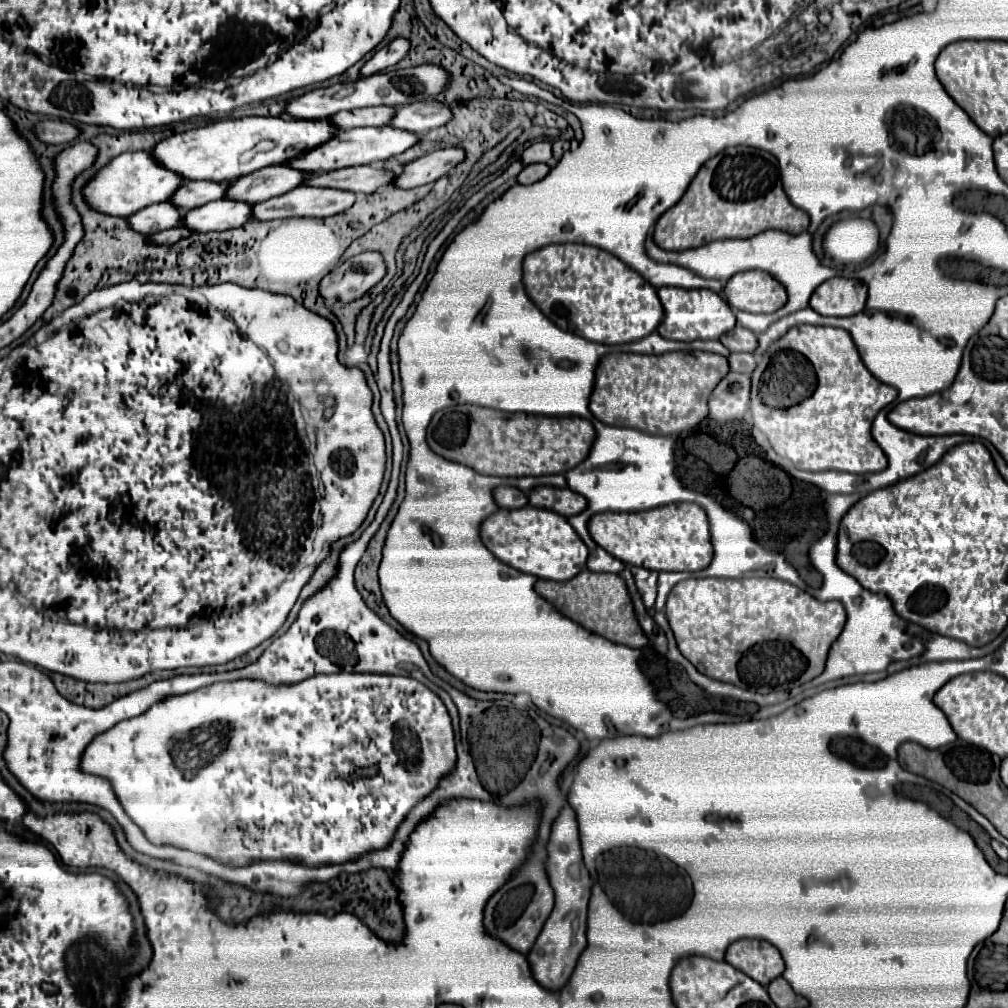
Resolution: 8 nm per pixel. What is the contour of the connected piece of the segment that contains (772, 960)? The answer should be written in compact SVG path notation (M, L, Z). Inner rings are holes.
M737 940L727 948L725 960L761 986L779 978L785 970L781 952L765 940Z

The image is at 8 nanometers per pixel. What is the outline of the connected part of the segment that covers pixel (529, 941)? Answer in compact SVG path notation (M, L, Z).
M545 850L533 852L525 866L519 870L519 874L511 882L507 882L507 886L495 892L485 908L485 924L489 934L523 954L531 950L535 938L539 936L539 930L543 928L543 922L549 918L553 910L553 890L547 878L545 860L547 860Z

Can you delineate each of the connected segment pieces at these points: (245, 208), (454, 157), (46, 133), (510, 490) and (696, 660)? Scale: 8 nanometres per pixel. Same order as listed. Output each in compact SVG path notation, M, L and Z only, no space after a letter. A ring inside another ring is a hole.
M223 198L219 202L209 202L185 214L183 224L193 232L211 232L211 230L229 230L239 228L253 218L253 206L249 202Z
M457 146L435 150L415 162L409 162L403 174L399 174L399 178L395 180L395 184L401 188L415 188L415 186L431 184L447 176L459 162L463 162L463 158L465 158L465 150Z
M43 120L35 126L35 134L47 144L71 144L79 138L81 130L65 120Z
M499 486L493 490L493 496L499 508L523 508L529 504L529 498L525 496L525 492L513 486Z
M775 578L683 580L667 598L667 618L681 654L709 678L769 694L817 678L847 614L839 600L821 602Z

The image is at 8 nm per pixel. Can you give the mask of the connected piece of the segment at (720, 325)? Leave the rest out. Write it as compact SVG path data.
M663 286L657 290L659 300L665 308L665 318L659 324L657 332L663 338L669 340L707 340L707 338L721 338L725 332L735 328L735 314L731 310L731 306L727 304L727 300L723 300L719 294L715 294L713 290L687 290L687 288L677 288L677 286Z

